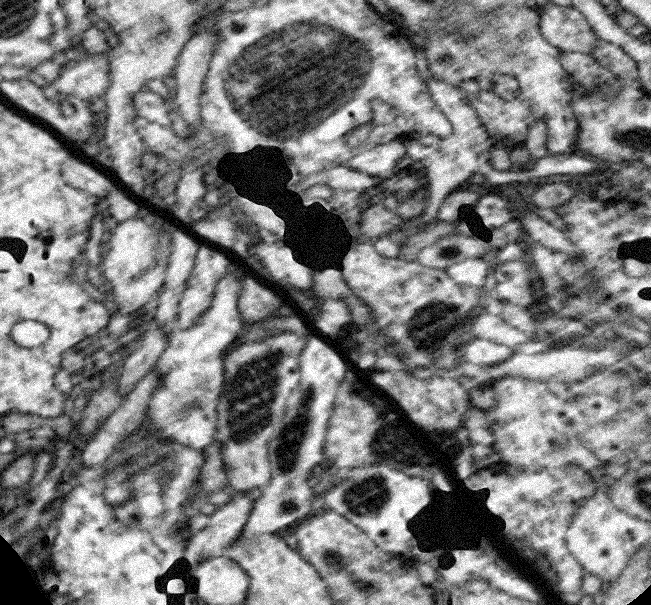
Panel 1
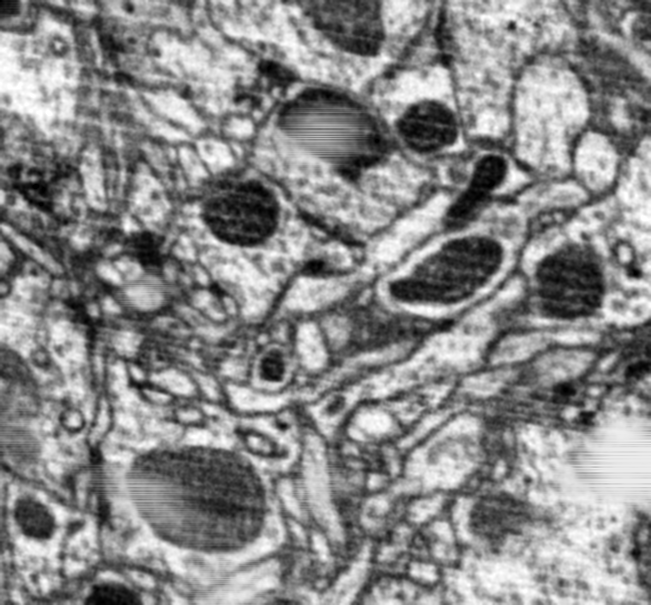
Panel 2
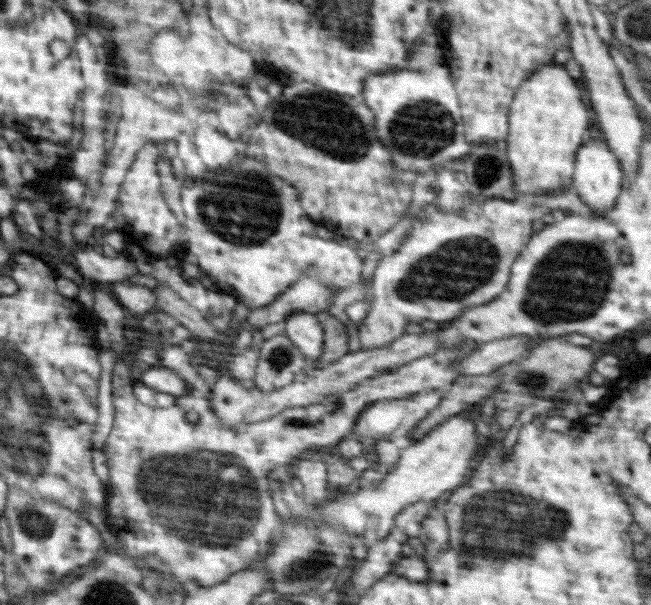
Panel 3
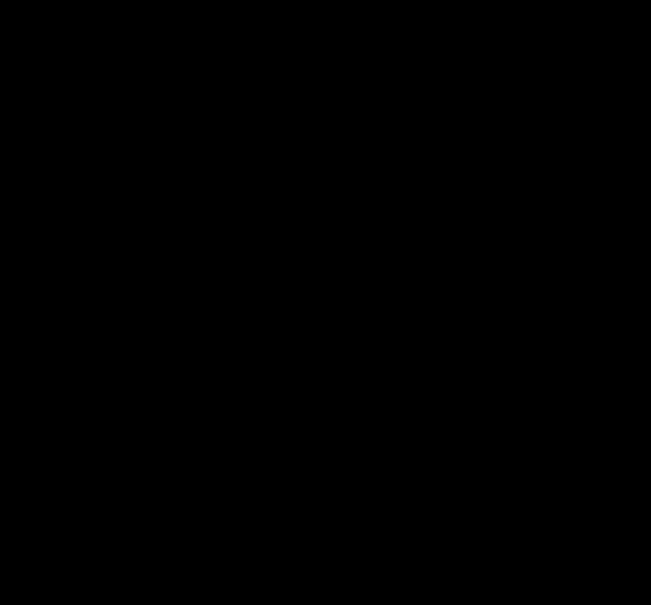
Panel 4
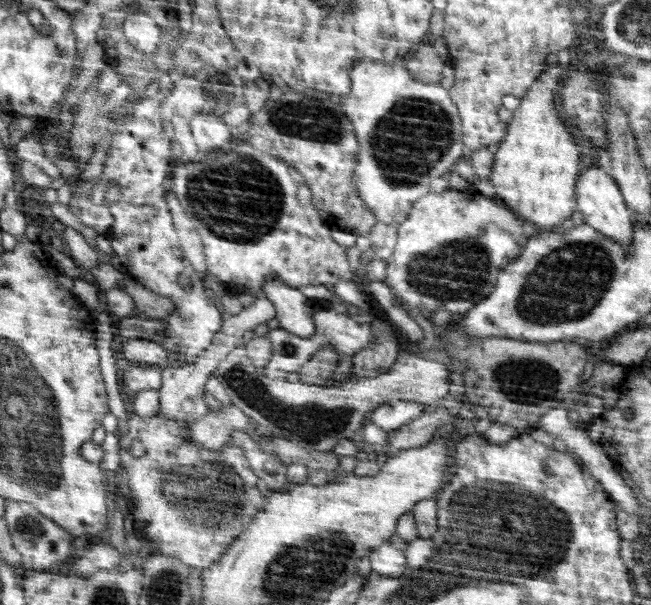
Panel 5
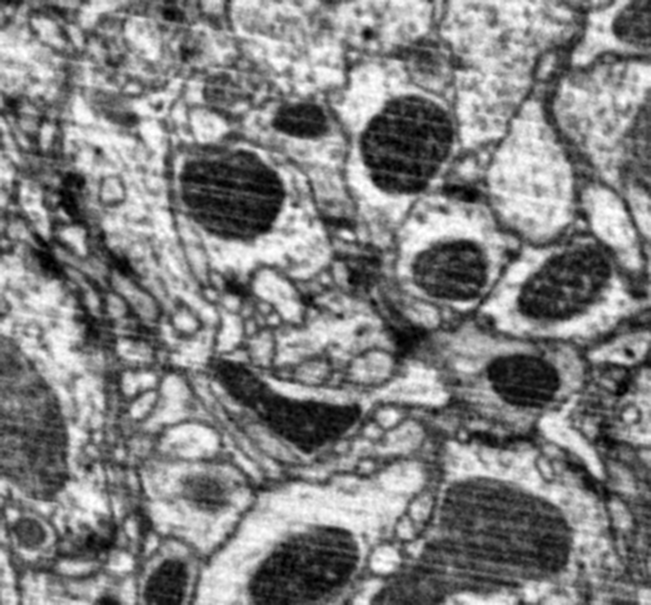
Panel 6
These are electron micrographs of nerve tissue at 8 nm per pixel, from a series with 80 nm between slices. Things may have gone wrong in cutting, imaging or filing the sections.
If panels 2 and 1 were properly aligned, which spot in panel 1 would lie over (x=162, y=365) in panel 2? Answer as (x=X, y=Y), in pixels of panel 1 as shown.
(x=405, y=161)

